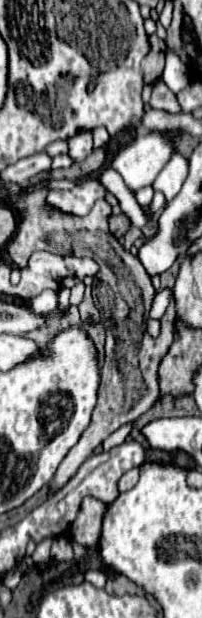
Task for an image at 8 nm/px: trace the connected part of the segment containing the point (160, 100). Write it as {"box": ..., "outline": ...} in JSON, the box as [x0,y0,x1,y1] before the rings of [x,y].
{"box":[149,81,183,115],"outline":[[[159,81],[159,83],[155,85],[149,105],[151,105],[153,109],[163,109],[163,111],[173,113],[173,115],[183,113],[183,109],[181,109],[179,101],[175,101],[175,93],[171,93],[171,91],[163,85],[163,81]]]}

